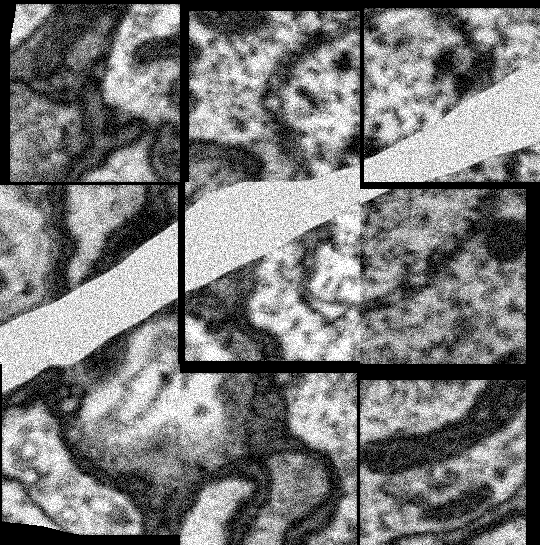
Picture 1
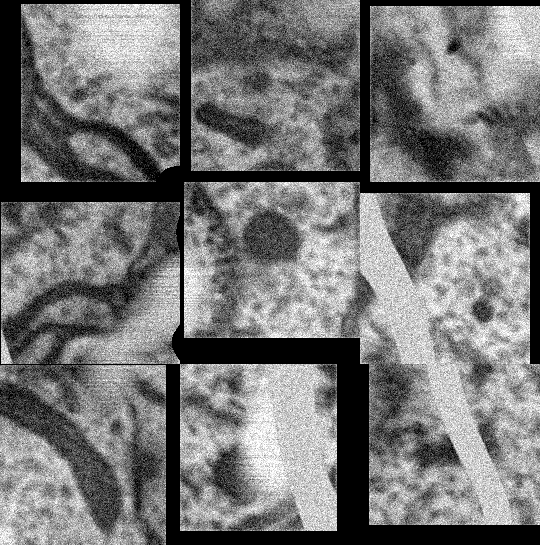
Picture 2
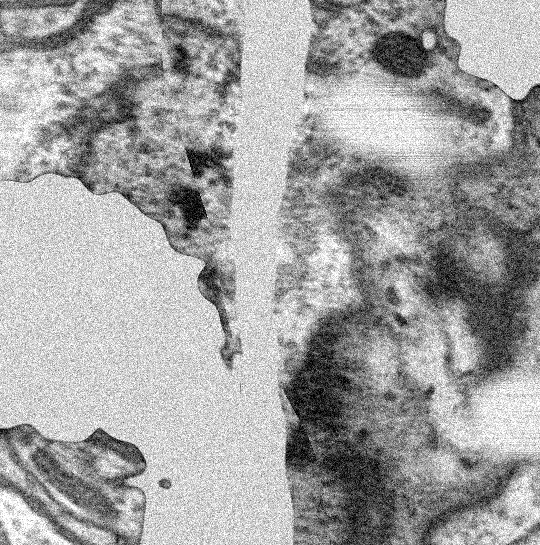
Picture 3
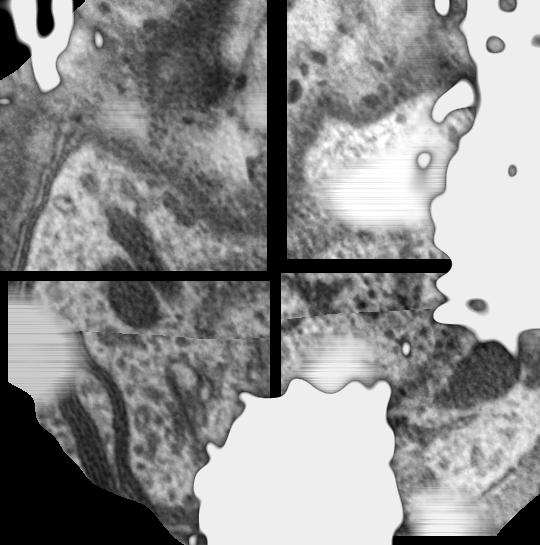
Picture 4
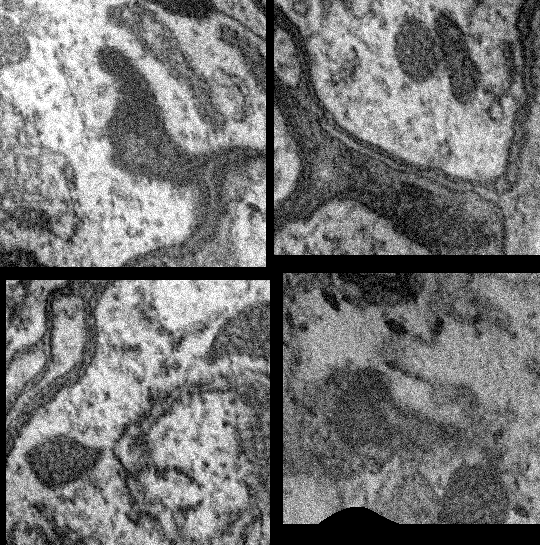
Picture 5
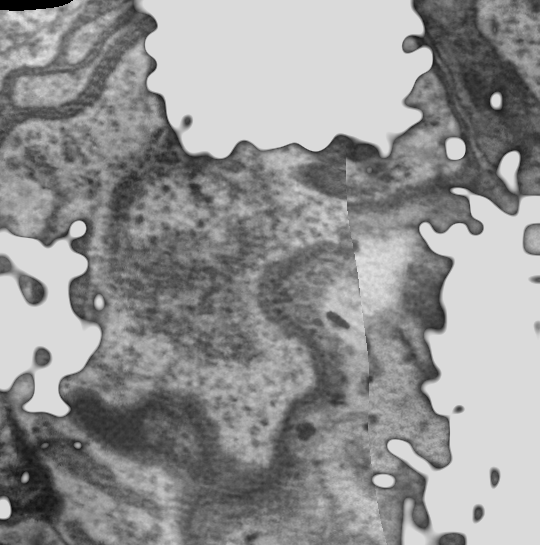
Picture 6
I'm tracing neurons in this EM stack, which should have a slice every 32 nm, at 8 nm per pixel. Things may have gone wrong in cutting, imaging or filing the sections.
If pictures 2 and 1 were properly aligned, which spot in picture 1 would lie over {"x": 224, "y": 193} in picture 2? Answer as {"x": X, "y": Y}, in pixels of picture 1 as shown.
{"x": 456, "y": 272}

